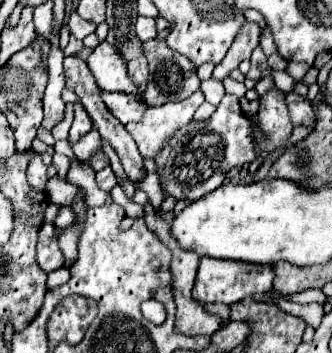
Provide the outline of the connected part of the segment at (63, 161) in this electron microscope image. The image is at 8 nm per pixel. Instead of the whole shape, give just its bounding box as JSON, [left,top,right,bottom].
[52,152,70,178]

